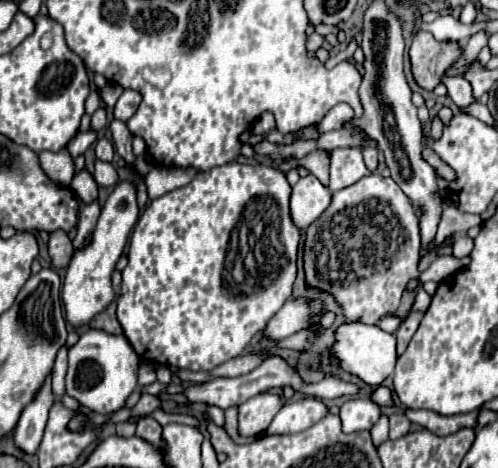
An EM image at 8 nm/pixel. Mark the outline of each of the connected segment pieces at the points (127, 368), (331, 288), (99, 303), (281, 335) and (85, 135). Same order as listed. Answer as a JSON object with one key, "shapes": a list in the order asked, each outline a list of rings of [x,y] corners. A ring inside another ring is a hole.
{"shapes":[[[[89,329],[69,349],[69,371],[65,377],[67,395],[77,399],[87,409],[107,415],[125,407],[127,397],[137,387],[137,353],[123,335],[109,335],[99,329]]],[[[371,173],[347,189],[335,191],[331,195],[331,205],[305,231],[305,285],[331,293],[347,321],[377,325],[381,317],[397,311],[407,283],[419,277],[417,263],[421,259],[421,239],[417,223],[419,221],[411,207],[411,201],[391,177]]],[[[123,181],[115,187],[115,191],[105,201],[89,243],[81,249],[75,249],[75,255],[67,267],[63,287],[61,287],[61,303],[63,303],[65,319],[73,327],[91,323],[91,319],[97,313],[105,311],[109,307],[109,303],[113,299],[117,299],[119,293],[113,289],[111,275],[113,275],[115,265],[127,245],[127,239],[129,239],[135,223],[137,223],[137,217],[139,217],[139,207],[137,207],[135,185]]],[[[289,299],[267,323],[263,337],[265,339],[285,339],[301,329],[307,327],[309,323],[309,313],[319,311],[321,305],[307,305],[303,299]]],[[[79,131],[67,145],[68,151],[71,153],[71,156],[76,159],[79,155],[86,152],[96,138],[97,133],[95,131]]]]}

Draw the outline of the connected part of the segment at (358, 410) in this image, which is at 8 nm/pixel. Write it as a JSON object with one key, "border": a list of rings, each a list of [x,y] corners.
{"border":[[[351,399],[341,405],[341,421],[345,433],[371,429],[379,421],[379,417],[381,417],[379,405],[369,399]]]}

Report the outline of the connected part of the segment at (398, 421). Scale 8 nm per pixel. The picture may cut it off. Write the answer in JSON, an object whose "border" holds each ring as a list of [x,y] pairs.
{"border":[[[395,413],[389,417],[389,439],[399,439],[409,433],[409,419],[403,413]]]}

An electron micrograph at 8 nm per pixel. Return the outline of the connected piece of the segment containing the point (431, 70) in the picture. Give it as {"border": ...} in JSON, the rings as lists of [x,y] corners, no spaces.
{"border":[[[417,31],[409,49],[413,79],[419,87],[433,91],[459,53],[459,43],[439,43],[429,31]]]}

